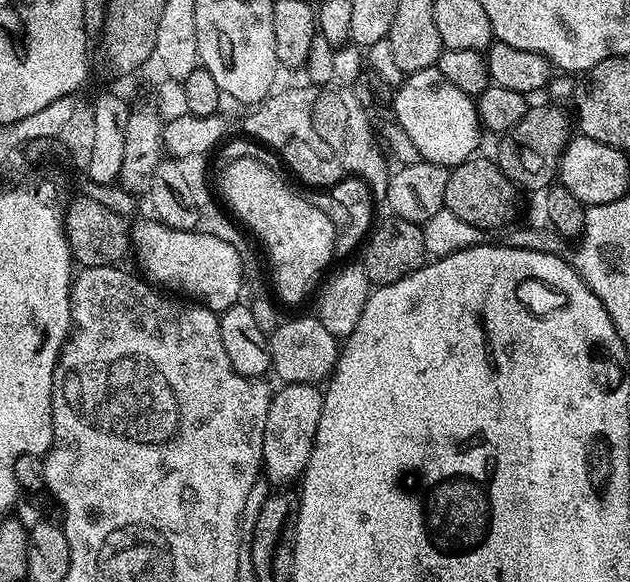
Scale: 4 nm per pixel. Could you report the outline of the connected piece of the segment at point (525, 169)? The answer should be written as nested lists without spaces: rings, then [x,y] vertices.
[[[544,102],[541,108],[529,107],[522,122],[518,122],[518,126],[499,137],[500,149],[494,153],[494,159],[502,174],[506,174],[506,178],[510,178],[517,189],[529,188],[530,191],[540,194],[557,179],[560,156],[564,153],[574,128],[569,113],[567,116],[560,108],[563,107],[552,102]]]

